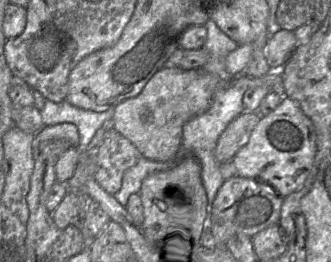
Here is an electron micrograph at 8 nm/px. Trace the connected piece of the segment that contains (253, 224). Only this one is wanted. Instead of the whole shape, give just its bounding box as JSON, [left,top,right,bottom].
[210,177,284,244]

